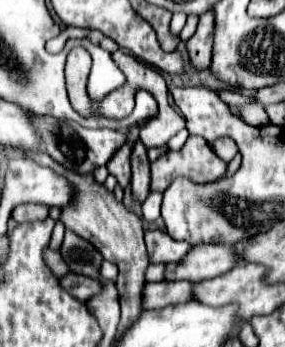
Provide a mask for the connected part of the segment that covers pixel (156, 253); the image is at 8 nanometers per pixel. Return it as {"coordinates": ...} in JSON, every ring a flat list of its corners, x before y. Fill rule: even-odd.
{"coordinates":[[148,231,146,247,150,251,152,263,178,263,190,251,192,245,186,241,174,241,164,231]]}

